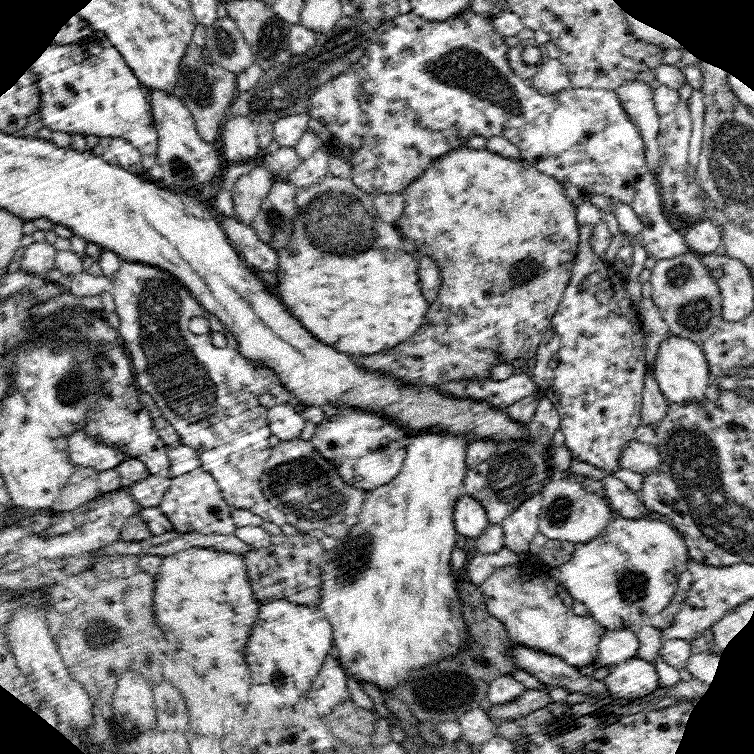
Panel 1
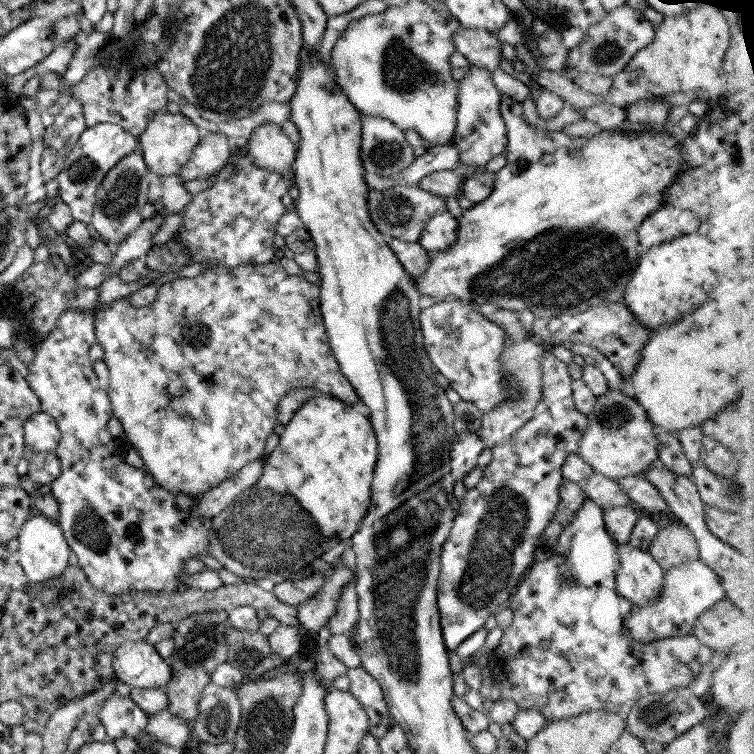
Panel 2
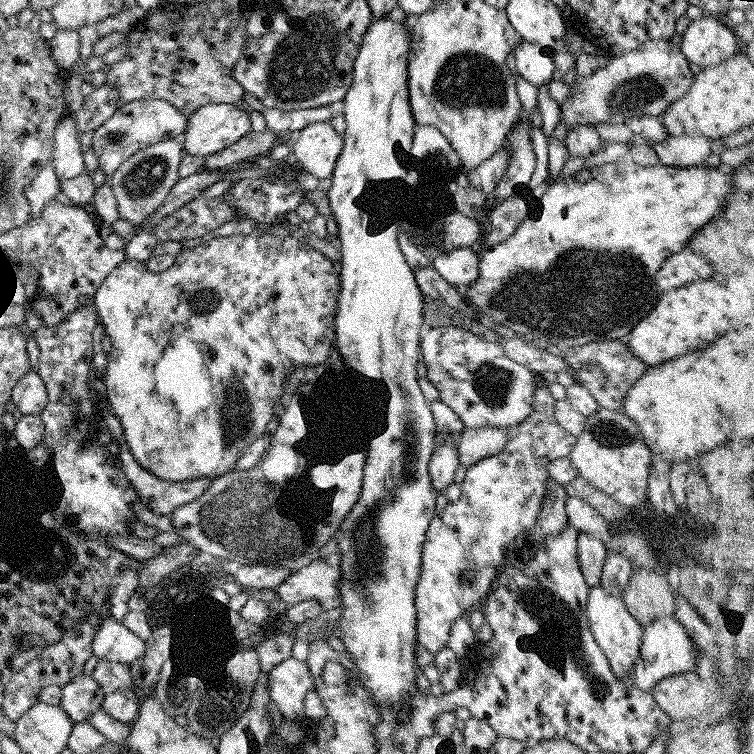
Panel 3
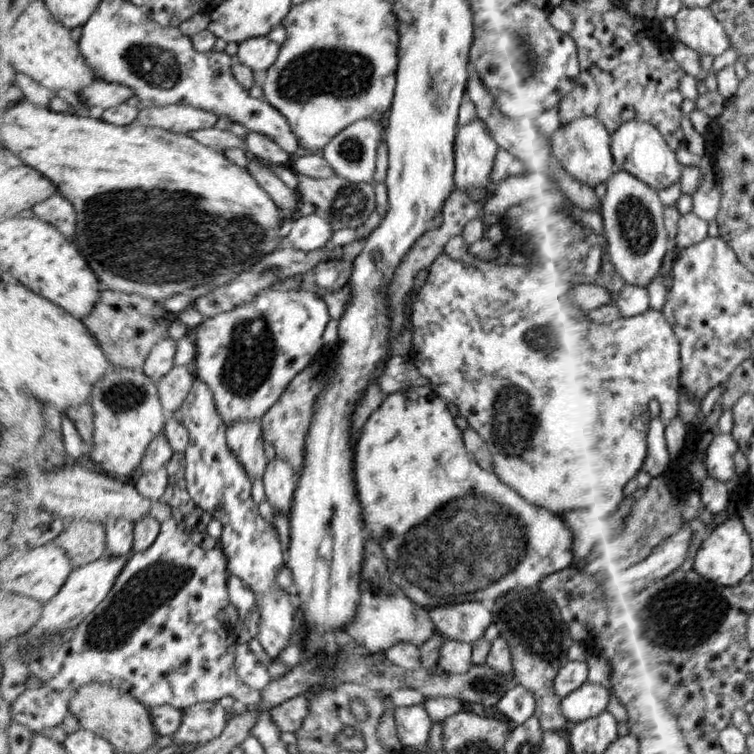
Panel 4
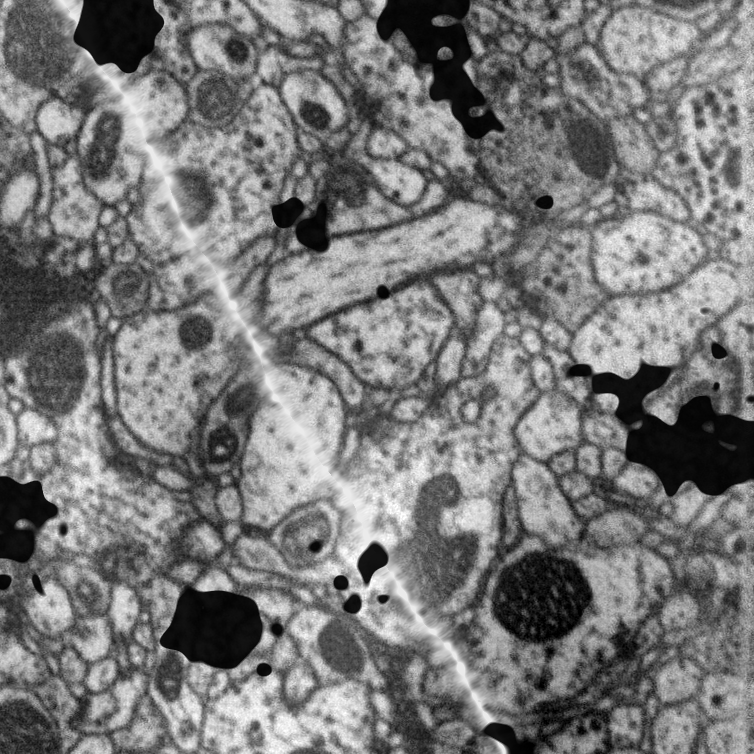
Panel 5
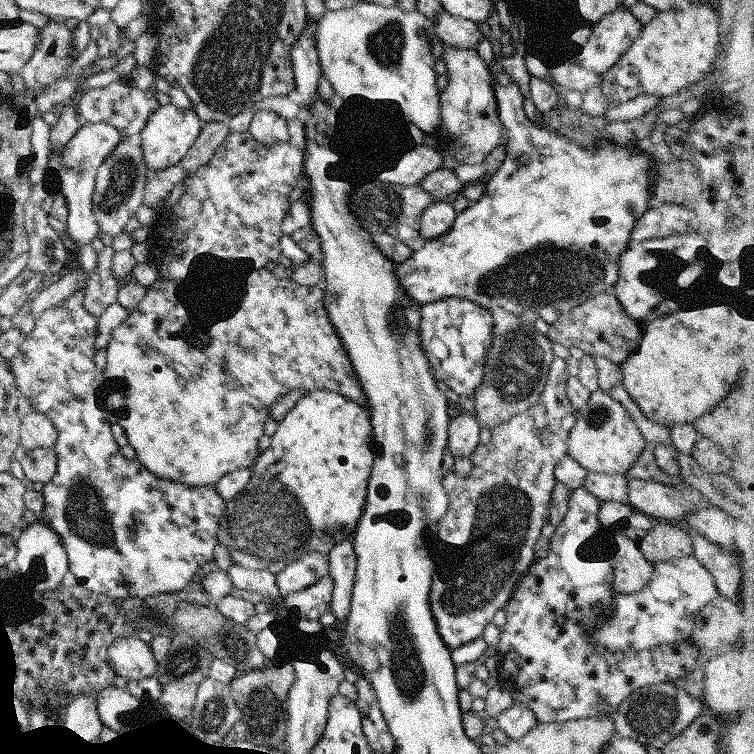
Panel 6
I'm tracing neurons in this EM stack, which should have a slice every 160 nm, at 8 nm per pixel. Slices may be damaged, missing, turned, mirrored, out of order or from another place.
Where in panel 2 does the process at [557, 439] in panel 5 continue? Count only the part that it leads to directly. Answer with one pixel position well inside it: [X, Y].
[621, 441]

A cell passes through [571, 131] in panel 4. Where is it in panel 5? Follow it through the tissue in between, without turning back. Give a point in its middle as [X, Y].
[158, 104]

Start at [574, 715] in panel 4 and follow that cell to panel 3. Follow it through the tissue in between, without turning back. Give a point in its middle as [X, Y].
[114, 642]

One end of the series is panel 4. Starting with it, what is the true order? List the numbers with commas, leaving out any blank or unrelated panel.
4, 3, 2, 6, 1, 5

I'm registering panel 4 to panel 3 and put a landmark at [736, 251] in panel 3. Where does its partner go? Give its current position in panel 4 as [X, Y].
[8, 186]

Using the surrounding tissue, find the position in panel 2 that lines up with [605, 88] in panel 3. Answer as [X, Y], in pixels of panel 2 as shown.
[573, 62]

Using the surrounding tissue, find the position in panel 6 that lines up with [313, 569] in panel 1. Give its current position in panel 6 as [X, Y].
[570, 301]

